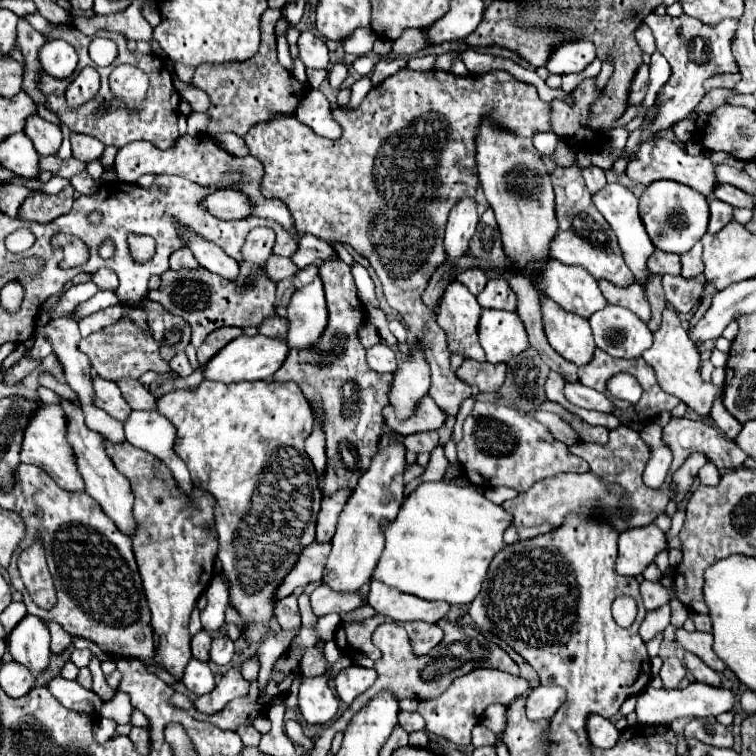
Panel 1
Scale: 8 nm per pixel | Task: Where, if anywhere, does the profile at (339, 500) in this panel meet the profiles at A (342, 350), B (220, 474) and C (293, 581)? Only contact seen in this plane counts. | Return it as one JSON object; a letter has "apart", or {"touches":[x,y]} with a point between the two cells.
{"A":{"touches":[338,490]},"B":{"touches":[315,519]},"C":{"touches":[322,543]}}

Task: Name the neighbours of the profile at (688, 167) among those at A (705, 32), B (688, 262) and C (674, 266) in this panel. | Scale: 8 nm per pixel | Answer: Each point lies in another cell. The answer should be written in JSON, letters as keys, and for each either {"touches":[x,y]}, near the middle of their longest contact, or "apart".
{"A":{"touches":[650,137]},"B":"apart","C":"apart"}

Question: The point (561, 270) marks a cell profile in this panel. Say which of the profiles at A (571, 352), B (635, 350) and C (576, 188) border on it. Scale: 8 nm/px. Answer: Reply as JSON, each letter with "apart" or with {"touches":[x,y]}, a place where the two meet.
{"A":{"touches":[564,308]},"B":{"touches":[597,311]},"C":{"touches":[575,265]}}

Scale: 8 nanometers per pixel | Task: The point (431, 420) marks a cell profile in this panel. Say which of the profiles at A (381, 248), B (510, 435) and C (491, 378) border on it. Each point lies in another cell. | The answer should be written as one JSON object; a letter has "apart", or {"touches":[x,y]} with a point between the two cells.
{"A":{"touches":[436,403]},"B":"apart","C":"apart"}

